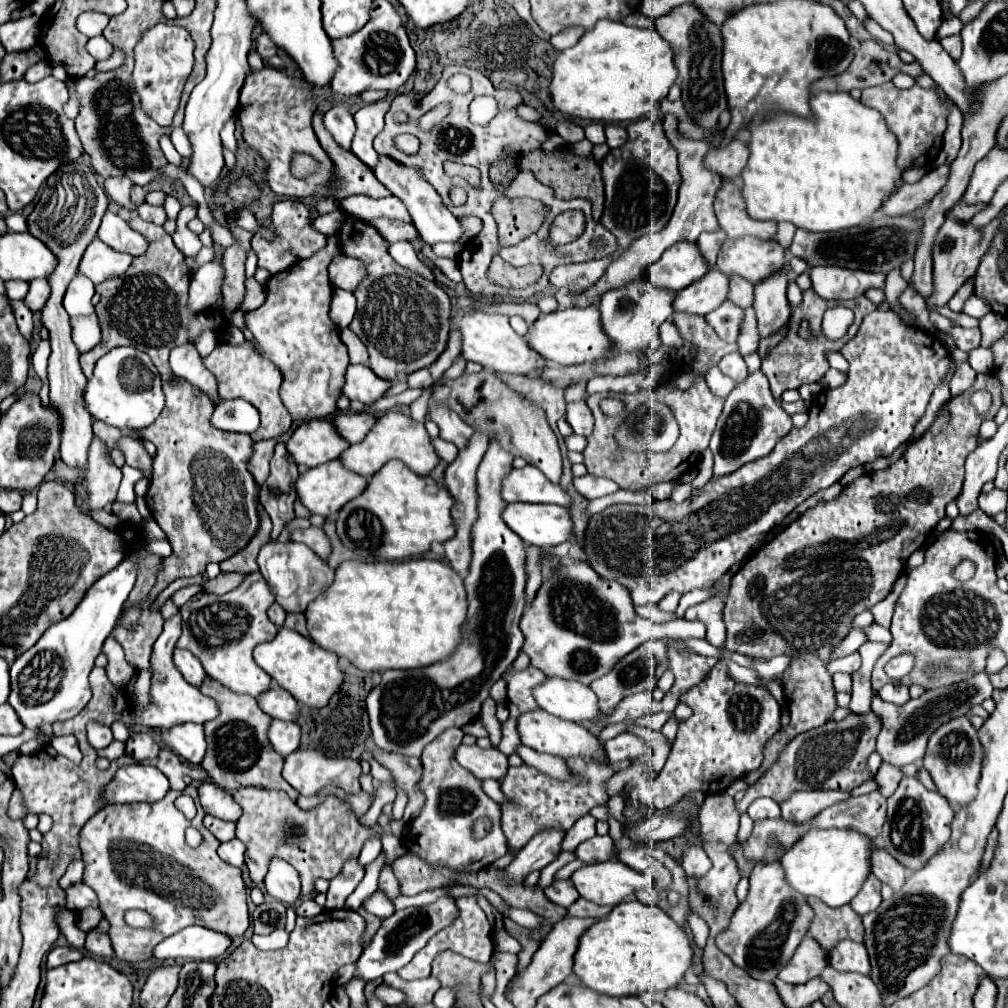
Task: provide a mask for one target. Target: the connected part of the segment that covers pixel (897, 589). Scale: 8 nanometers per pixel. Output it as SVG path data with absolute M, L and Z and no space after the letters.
M902 574L895 582L890 594L881 602L874 605L870 611L874 616L874 621L880 626L889 629L897 599L906 585L906 575Z

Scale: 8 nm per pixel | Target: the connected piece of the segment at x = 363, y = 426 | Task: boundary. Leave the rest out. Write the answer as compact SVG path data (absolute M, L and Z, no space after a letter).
M342 412L338 416L334 416L334 426L340 432L340 436L344 440L348 440L350 444L358 444L366 438L366 434L372 430L372 426L376 424L376 416L372 412Z

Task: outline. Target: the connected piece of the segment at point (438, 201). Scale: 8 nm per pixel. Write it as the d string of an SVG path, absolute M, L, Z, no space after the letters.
M382 154L378 158L378 164L374 166L374 174L376 178L392 192L392 196L400 198L414 222L414 226L420 232L420 238L428 244L436 244L436 242L460 242L462 238L462 226L458 222L458 218L454 218L454 214L442 204L442 198L438 196L438 192L424 180L422 170L416 166L406 166L386 154Z

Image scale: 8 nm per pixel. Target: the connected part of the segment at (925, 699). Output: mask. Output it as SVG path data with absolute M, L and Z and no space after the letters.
M976 672L968 680L952 684L952 686L942 686L934 690L926 690L920 698L906 702L904 706L888 704L880 700L880 696L874 696L872 700L872 710L882 722L882 730L878 734L876 742L876 752L882 756L884 762L902 768L904 764L918 762L922 760L926 752L926 742L934 730L938 730L946 720L954 720L958 716L968 716L968 710L976 704L982 704L986 698L992 696L992 684L986 672Z

